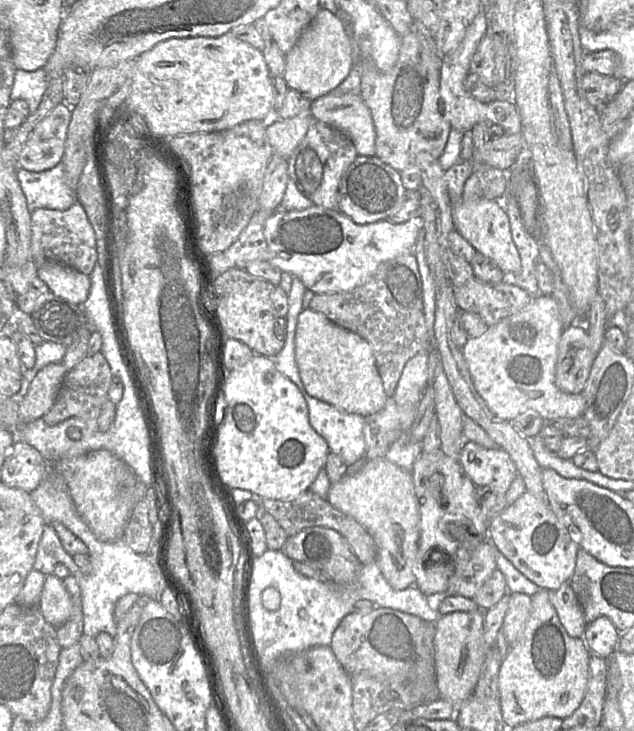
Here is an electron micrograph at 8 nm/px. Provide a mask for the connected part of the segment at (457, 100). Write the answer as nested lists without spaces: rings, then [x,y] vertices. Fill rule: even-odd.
[[[484,9],[476,15],[468,26],[465,36],[457,49],[443,57],[439,89],[440,98],[443,102],[443,113],[449,120],[452,129],[462,133],[471,131],[480,122],[490,122],[503,127],[507,134],[517,134],[522,132],[522,124],[517,107],[513,102],[493,100],[488,103],[482,103],[474,99],[464,88],[464,80],[470,73],[470,64],[473,56],[487,31],[488,21],[486,9]]]

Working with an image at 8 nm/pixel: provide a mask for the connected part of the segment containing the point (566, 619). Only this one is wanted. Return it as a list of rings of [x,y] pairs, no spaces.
[[[570,582],[563,584],[557,590],[547,591],[549,600],[568,635],[573,638],[583,638],[587,623]]]

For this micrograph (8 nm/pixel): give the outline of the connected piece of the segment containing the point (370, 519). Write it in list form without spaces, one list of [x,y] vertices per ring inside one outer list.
[[[385,457],[368,460],[364,467],[352,476],[343,476],[330,485],[328,502],[360,523],[373,537],[377,548],[377,563],[385,580],[398,590],[415,586],[415,557],[420,536],[420,512],[414,491],[412,472],[390,462]]]

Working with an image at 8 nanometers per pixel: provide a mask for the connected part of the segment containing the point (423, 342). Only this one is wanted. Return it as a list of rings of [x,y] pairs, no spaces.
[[[413,251],[383,262],[363,286],[353,291],[315,294],[309,307],[323,313],[332,322],[357,333],[369,342],[387,397],[393,395],[407,361],[420,351],[430,349],[430,337],[424,318],[423,282]]]

